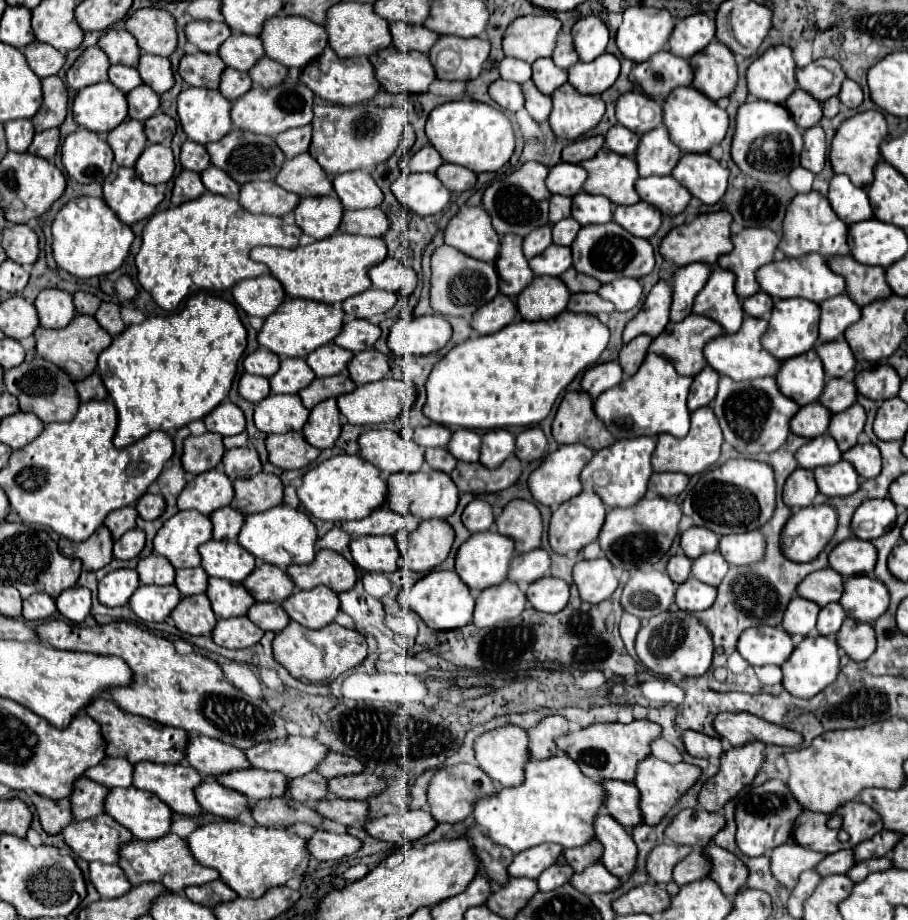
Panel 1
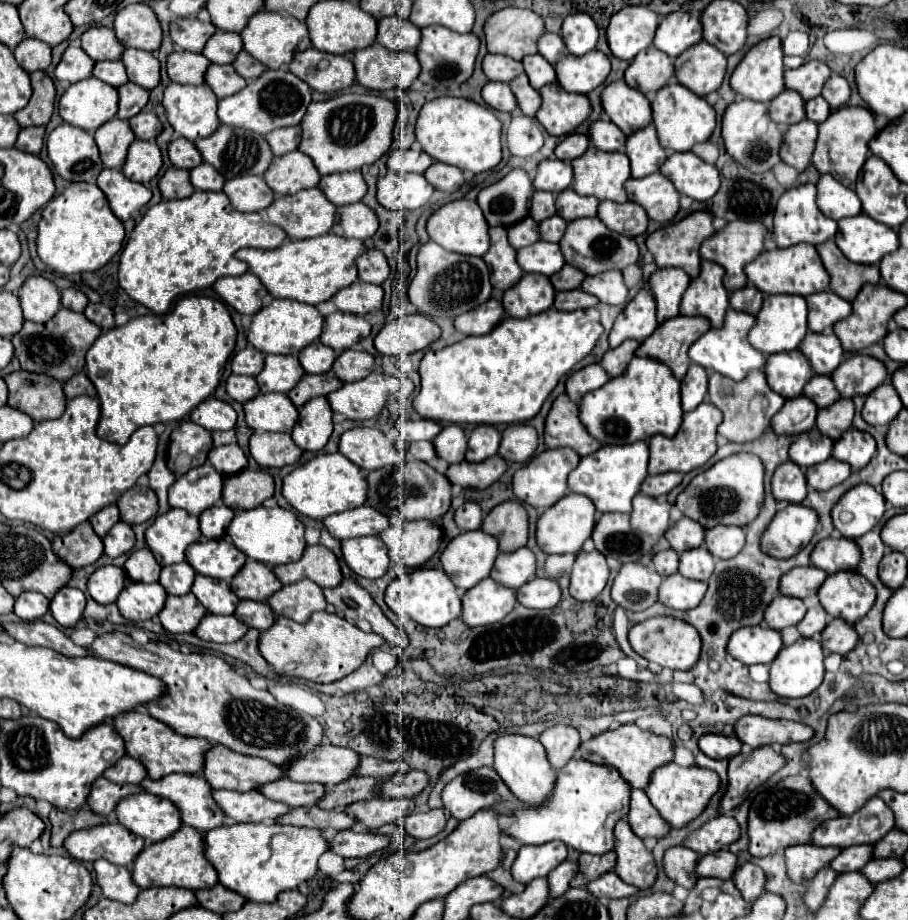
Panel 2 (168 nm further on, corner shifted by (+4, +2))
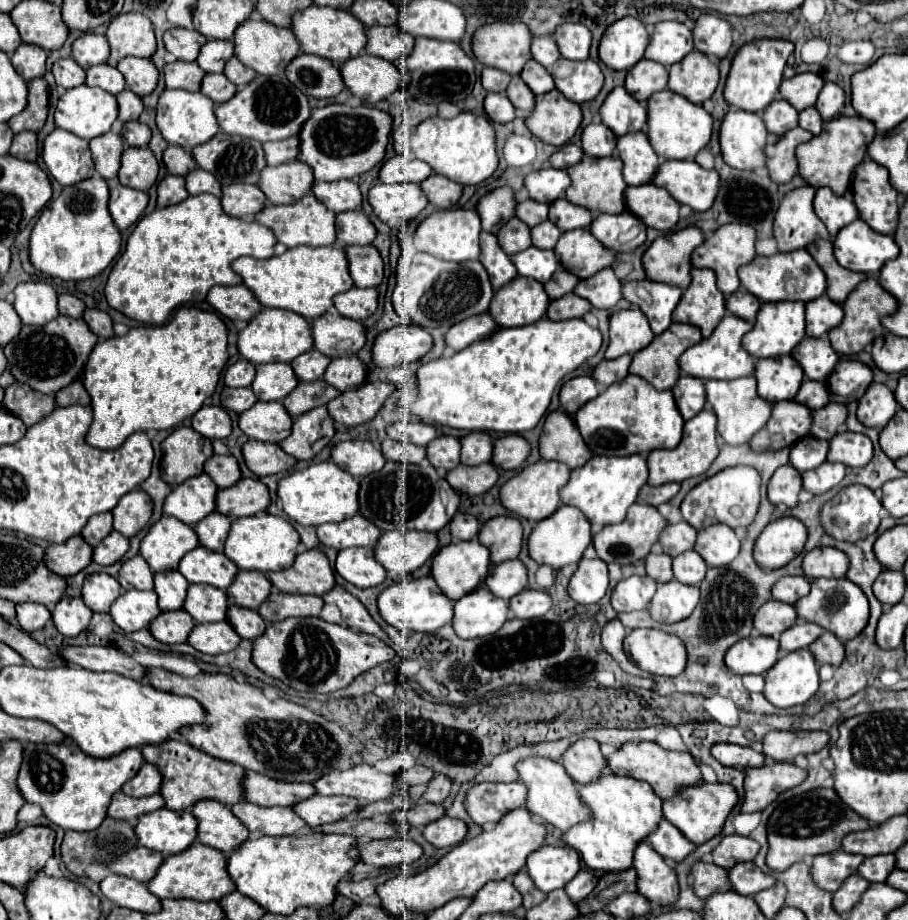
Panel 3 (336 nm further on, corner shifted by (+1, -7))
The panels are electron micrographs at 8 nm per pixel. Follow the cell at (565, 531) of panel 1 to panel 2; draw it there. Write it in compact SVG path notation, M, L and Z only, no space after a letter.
M566 494L560 502L548 508L536 522L536 542L546 554L578 554L594 528L594 504L582 494Z

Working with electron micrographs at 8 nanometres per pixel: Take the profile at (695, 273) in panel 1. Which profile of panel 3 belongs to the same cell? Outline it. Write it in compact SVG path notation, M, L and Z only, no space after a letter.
M643 279L625 283L623 297L633 305L639 305L639 309L647 315L653 333L661 335L673 323L671 315L683 297L683 291L677 285Z

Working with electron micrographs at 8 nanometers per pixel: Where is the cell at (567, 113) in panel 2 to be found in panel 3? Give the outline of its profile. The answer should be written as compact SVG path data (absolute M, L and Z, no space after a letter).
M557 89L537 95L535 109L531 117L525 119L529 131L537 135L543 143L561 147L565 145L583 121L581 107L573 101L567 101Z

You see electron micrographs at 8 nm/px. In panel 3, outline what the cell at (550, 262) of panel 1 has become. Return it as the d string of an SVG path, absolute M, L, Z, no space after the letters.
M531 247L523 253L517 253L511 259L515 261L519 275L531 277L539 283L547 283L559 267L559 261L557 261L553 251L543 251L543 249L537 249L537 247Z

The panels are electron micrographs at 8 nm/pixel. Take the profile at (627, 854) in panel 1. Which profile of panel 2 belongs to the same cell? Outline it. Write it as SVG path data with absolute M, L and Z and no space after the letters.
M626 820L616 824L616 854L618 862L614 872L628 884L648 890L658 876L658 868L652 852L644 846L642 838L638 838Z

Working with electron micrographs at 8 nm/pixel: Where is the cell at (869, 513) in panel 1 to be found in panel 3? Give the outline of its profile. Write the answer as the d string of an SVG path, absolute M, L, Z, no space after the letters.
M849 485L849 487L843 487L831 501L823 505L821 523L825 533L831 535L833 539L855 543L877 531L881 521L881 509L883 505L871 489L863 489L863 485Z

